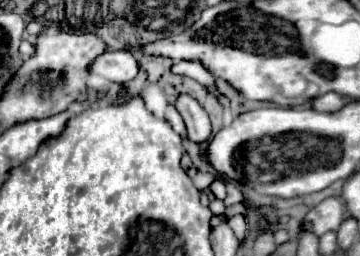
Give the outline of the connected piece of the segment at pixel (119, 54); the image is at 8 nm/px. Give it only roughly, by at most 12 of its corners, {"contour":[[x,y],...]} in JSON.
{"contour":[[128,52],[100,54],[88,66],[114,82],[138,74],[138,62]]}

